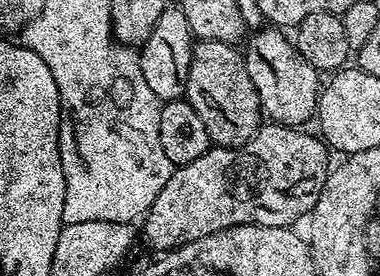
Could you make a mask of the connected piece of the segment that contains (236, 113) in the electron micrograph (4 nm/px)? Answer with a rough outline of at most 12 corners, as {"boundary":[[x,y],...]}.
{"boundary":[[193,48],[184,97],[210,143],[247,144],[263,125],[242,51]]}

